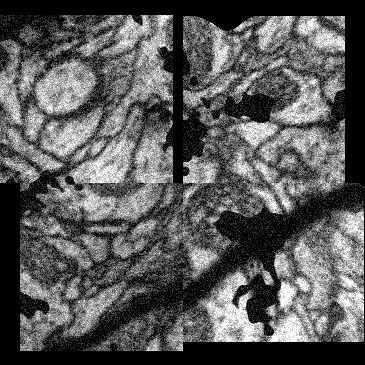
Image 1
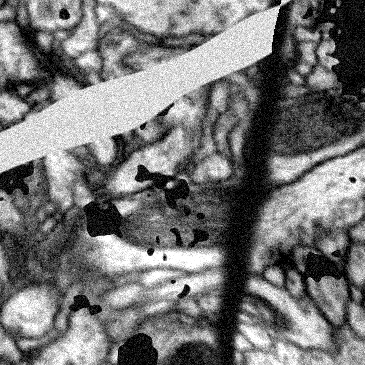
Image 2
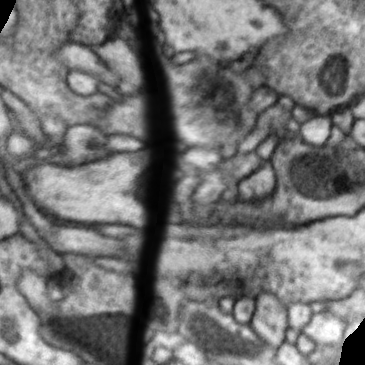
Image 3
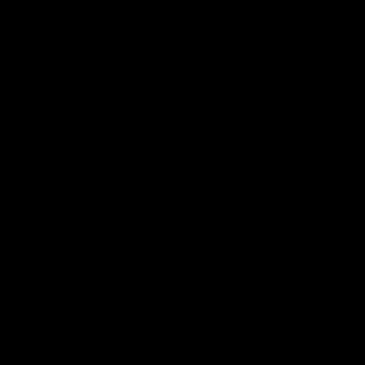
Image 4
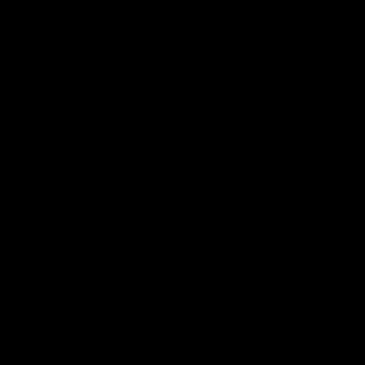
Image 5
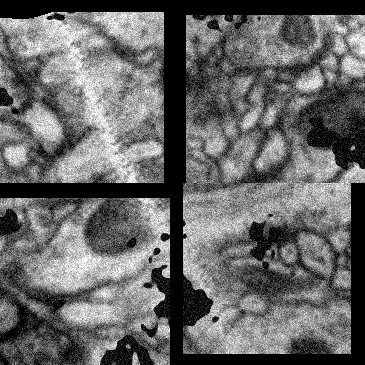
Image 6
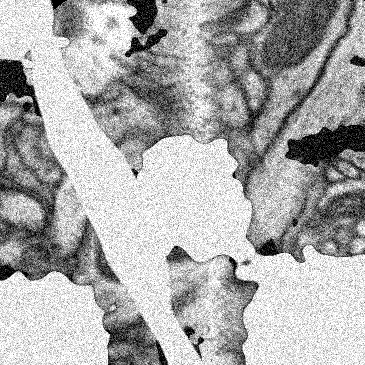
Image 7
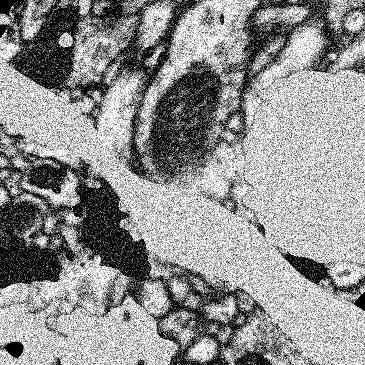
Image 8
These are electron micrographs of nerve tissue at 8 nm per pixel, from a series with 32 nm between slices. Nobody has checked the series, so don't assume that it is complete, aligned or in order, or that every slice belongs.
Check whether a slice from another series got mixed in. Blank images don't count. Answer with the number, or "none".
1

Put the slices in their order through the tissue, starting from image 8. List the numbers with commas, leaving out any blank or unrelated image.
8, 3, 6, 7, 2

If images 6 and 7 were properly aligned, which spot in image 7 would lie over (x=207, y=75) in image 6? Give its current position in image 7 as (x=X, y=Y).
(x=154, y=76)

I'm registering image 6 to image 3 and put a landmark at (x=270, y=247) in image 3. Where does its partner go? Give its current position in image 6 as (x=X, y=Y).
(x=290, y=187)

